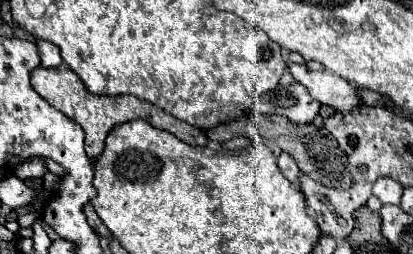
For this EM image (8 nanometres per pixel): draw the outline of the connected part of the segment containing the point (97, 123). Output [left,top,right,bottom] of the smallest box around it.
[30,67,206,159]

